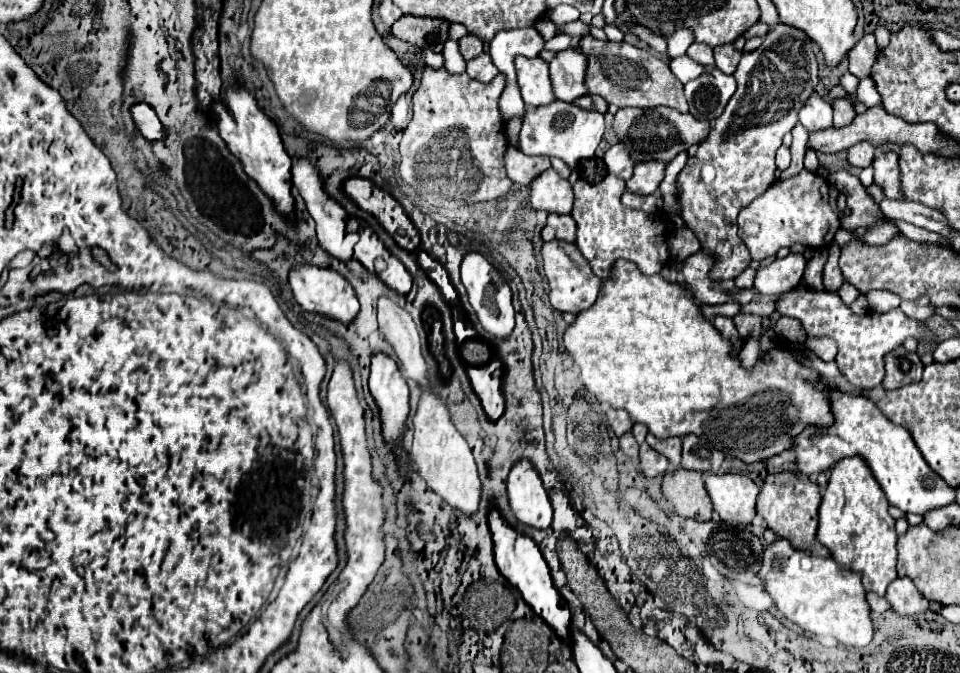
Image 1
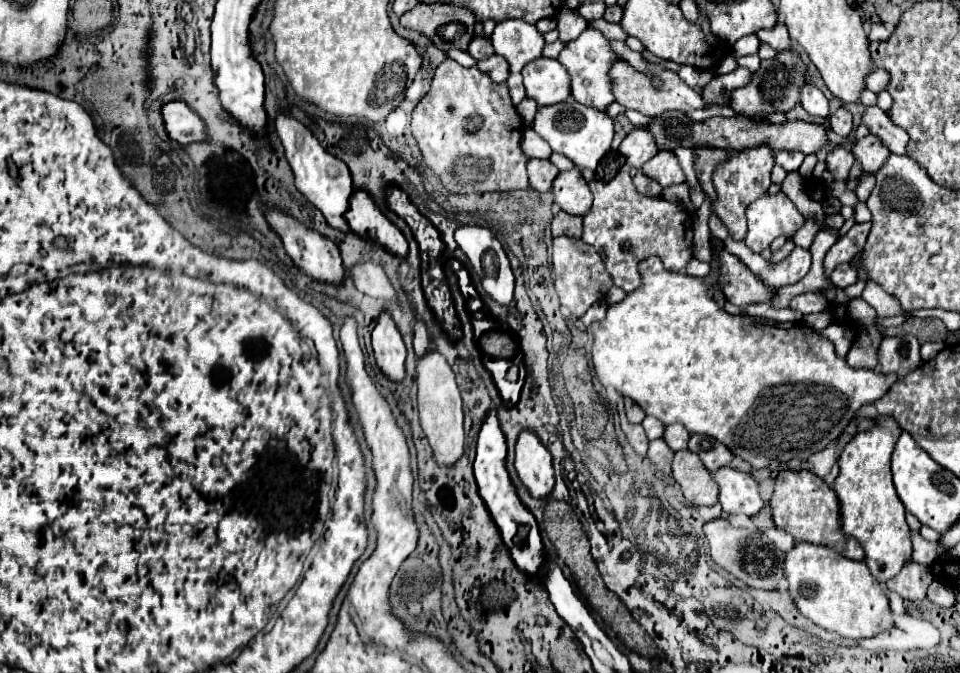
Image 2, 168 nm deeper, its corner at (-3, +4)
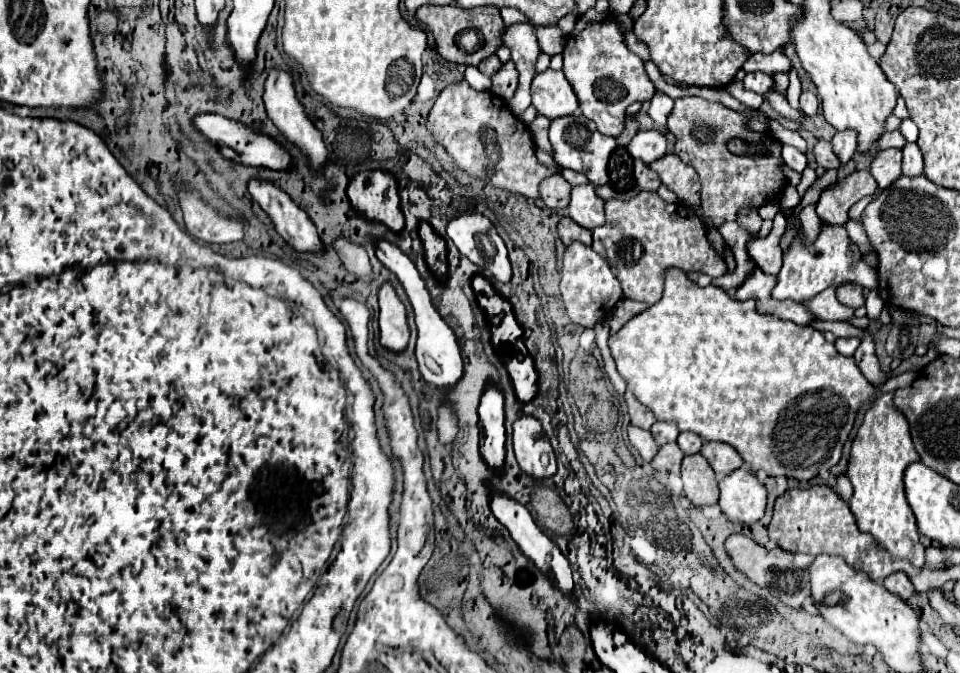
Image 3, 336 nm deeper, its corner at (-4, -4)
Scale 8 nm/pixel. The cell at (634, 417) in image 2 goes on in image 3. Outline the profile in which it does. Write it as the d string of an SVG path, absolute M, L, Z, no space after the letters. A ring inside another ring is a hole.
M629 390L625 392L625 400L627 400L627 406L629 406L629 416L631 416L631 424L633 426L649 430L657 422L653 412L649 412L641 402L637 402L637 398Z

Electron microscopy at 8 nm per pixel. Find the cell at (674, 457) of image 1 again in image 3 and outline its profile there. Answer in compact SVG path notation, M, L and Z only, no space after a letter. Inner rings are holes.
M681 432L677 438L677 444L685 454L697 454L703 446L703 438L697 436L695 432Z

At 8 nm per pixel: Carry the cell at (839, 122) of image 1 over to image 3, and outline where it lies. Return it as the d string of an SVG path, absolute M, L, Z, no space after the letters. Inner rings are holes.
M843 130L843 132L835 132L833 140L833 152L837 154L841 164L847 164L853 158L855 146L857 146L857 134L853 130Z

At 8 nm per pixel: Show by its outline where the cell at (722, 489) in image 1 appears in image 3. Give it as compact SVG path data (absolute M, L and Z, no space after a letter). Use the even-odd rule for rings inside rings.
M739 468L719 482L719 506L723 514L739 524L753 524L765 512L767 490L749 468Z

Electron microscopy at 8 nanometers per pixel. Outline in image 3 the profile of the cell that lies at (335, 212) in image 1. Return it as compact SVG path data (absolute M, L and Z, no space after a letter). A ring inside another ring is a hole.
M273 68L265 80L265 94L263 94L263 102L265 102L265 108L267 108L267 114L269 118L275 122L275 126L283 132L283 136L293 142L295 146L299 146L305 156L311 160L311 164L315 168L323 166L323 162L327 160L329 152L321 140L321 132L315 128L315 124L309 120L309 116L305 114L305 106L299 102L297 98L297 92L295 92L295 86L293 86L293 74L287 72L287 70L279 70L279 68Z

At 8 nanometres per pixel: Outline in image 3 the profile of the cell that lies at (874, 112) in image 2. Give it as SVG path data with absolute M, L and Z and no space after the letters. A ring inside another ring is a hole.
M907 144L903 148L903 174L905 176L923 174L923 156L917 144Z

